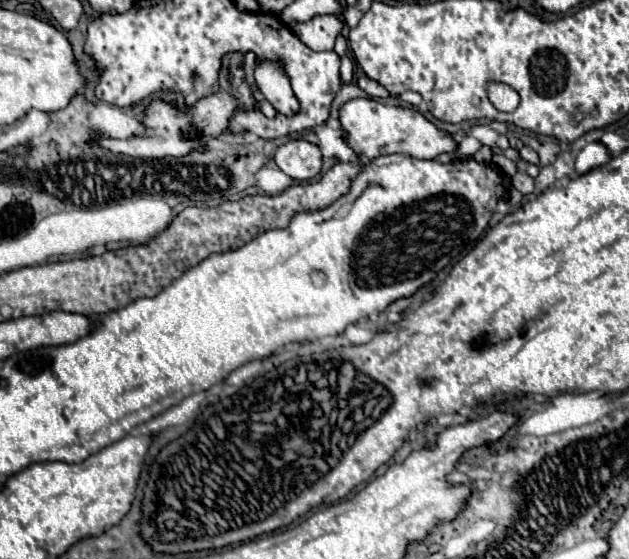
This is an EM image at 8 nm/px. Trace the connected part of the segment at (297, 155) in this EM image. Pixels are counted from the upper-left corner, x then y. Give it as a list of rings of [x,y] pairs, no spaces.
[[[292,139],[280,145],[276,149],[274,161],[286,175],[290,175],[296,181],[312,179],[322,169],[322,153],[318,145],[304,139]]]

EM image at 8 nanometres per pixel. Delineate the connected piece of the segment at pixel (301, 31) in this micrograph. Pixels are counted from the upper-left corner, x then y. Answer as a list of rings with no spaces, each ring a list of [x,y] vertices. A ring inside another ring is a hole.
[[[316,15],[308,23],[294,25],[294,33],[312,51],[330,51],[336,35],[342,31],[342,21],[336,15]]]

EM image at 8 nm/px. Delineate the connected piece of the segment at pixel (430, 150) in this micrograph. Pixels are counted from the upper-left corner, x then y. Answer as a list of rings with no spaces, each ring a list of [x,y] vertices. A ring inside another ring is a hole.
[[[374,99],[348,101],[340,109],[340,123],[342,123],[342,129],[346,131],[348,143],[354,149],[354,153],[366,159],[372,159],[378,155],[390,155],[390,153],[404,153],[416,159],[434,159],[440,153],[452,153],[458,147],[456,139],[448,131],[436,127],[416,109],[390,107]]]

